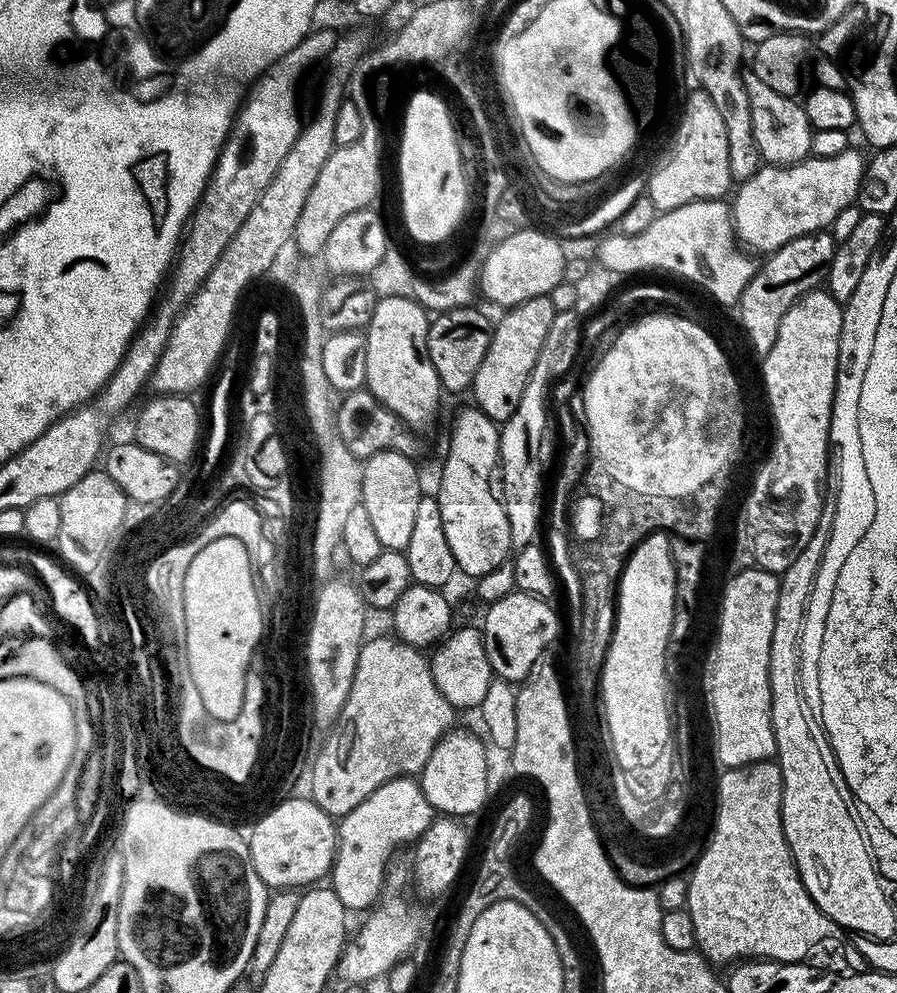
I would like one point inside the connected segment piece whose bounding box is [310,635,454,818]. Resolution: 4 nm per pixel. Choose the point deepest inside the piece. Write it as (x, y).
(393, 717)

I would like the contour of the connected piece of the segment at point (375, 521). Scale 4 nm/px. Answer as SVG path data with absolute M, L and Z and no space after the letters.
M379 452L363 461L362 503L366 515L370 518L374 535L378 537L381 549L403 553L404 548L410 546L410 533L414 527L414 518L422 495L420 476L416 473L416 468L412 463L414 463L413 457L403 456L401 452Z

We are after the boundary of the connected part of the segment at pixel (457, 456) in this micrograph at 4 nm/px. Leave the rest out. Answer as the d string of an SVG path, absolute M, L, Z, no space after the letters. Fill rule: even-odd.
M481 408L462 409L448 436L448 453L440 472L440 492L435 493L435 498L442 506L442 526L446 530L450 554L454 554L457 569L471 578L490 574L505 564L513 551L503 499L497 489L496 492L492 489L499 459L500 428Z

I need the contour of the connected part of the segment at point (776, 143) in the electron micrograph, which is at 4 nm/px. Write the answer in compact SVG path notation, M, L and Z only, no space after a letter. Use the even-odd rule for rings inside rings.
M750 70L743 73L742 87L750 110L752 141L758 146L761 161L768 166L787 166L809 159L814 129L806 118L803 103L778 94L778 90L770 90L770 86Z

